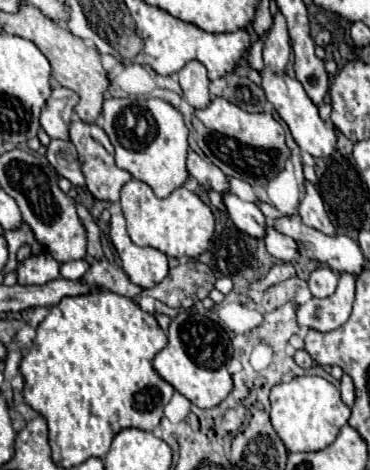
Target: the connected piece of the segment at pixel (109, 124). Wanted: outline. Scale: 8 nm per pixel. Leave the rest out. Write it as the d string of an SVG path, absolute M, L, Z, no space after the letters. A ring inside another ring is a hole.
M111 98L111 100L105 100L103 104L103 130L107 132L111 144L115 146L115 162L119 168L127 170L133 178L145 182L151 186L151 190L159 196L159 198L167 198L175 188L183 186L189 178L189 172L187 172L187 126L183 122L183 116L167 102L159 100L159 98L149 98L149 100L141 100L141 108L145 108L147 112L151 112L153 120L155 120L155 126L157 126L157 134L155 138L147 138L147 142L137 142L137 148L127 148L123 146L119 134L117 134L117 128L115 128L115 122L117 118L121 116L121 112L129 106L133 106L135 102L133 100L121 100L121 98Z

